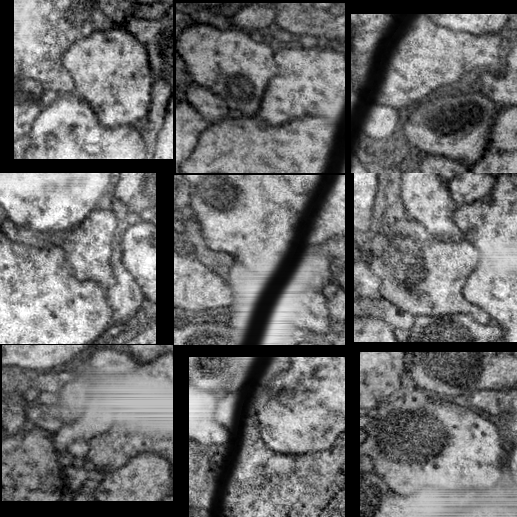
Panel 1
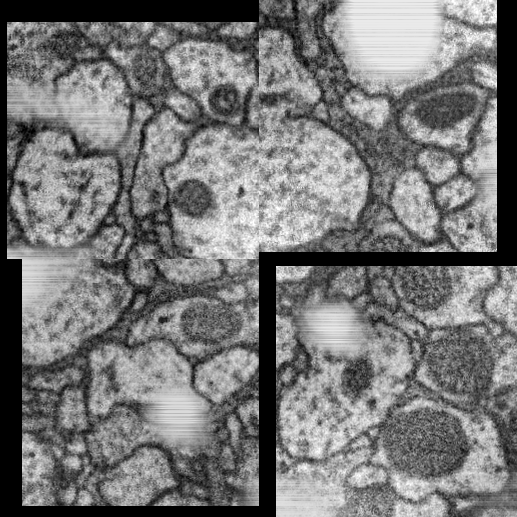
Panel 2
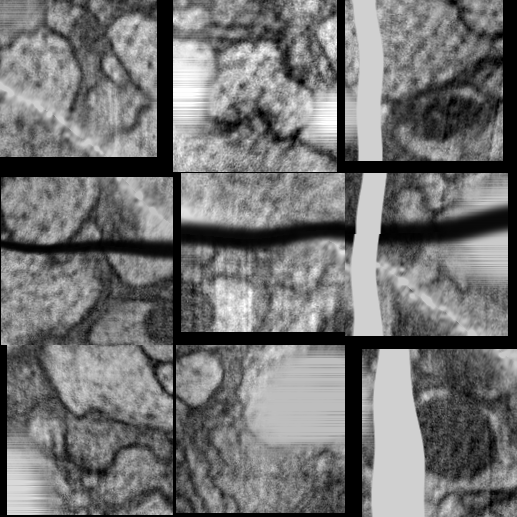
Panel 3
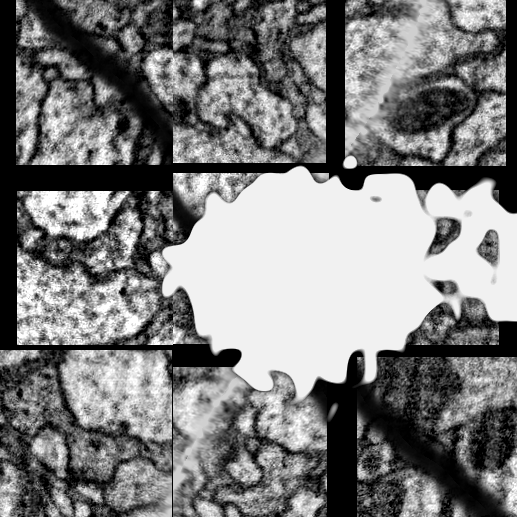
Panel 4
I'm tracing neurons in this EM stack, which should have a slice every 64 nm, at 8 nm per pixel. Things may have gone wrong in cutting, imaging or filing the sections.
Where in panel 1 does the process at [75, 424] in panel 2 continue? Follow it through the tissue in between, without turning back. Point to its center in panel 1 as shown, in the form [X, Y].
[74, 398]

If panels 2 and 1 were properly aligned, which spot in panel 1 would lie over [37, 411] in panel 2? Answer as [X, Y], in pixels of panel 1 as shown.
[34, 413]

